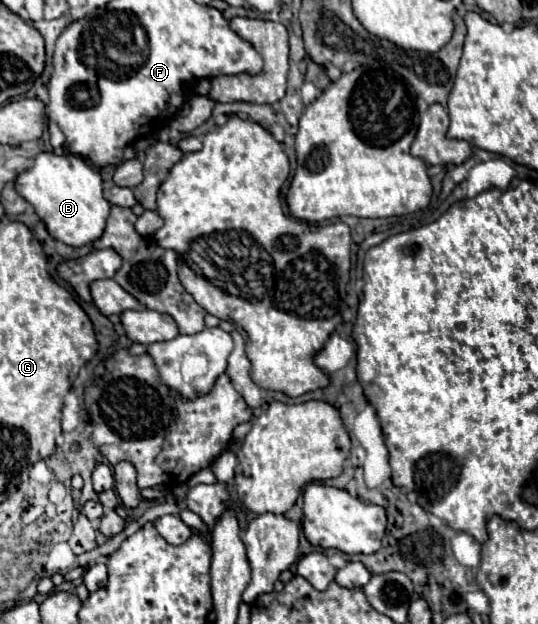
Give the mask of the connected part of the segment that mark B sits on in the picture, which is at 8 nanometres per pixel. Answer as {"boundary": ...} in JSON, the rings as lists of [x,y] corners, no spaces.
{"boundary":[[[42,152],[36,156],[36,162],[30,170],[18,174],[16,190],[26,202],[34,206],[52,238],[78,248],[92,244],[102,236],[106,218],[110,214],[110,204],[102,194],[100,172],[88,168],[82,158]]]}

